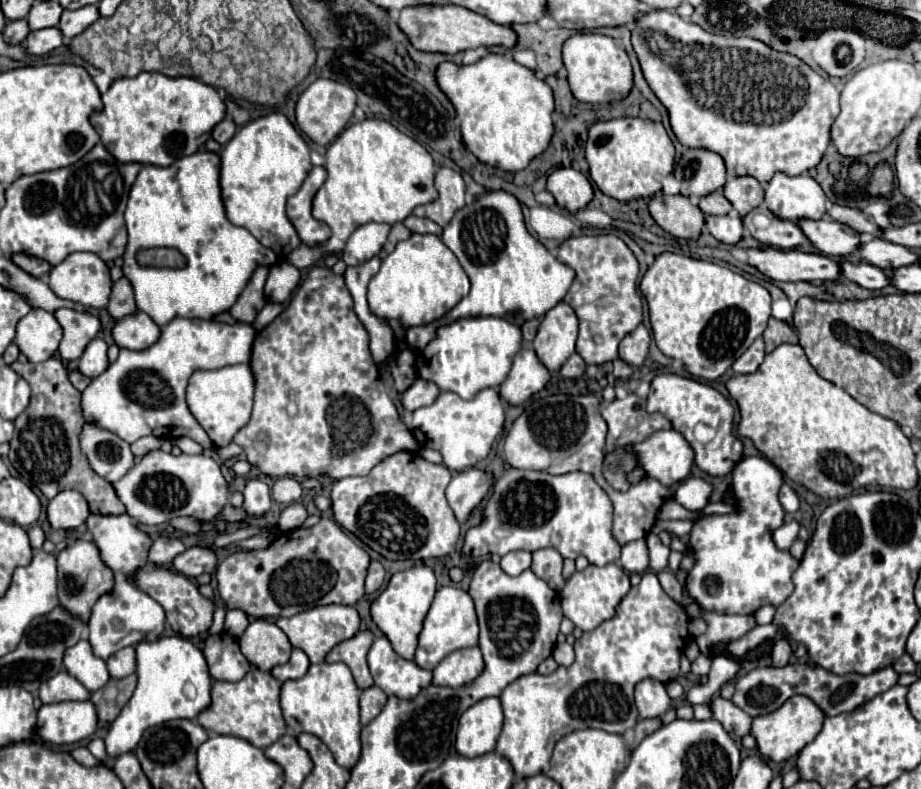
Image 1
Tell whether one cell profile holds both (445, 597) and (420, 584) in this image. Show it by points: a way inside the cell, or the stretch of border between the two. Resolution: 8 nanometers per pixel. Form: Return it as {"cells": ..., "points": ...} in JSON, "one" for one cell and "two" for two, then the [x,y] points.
{"cells":"two","points":[[414,660],[418,647],[418,638],[423,630],[425,617],[431,608],[437,589]]}

